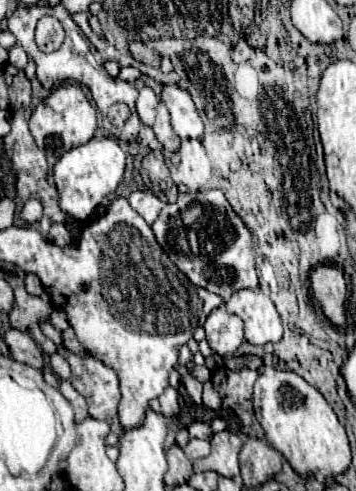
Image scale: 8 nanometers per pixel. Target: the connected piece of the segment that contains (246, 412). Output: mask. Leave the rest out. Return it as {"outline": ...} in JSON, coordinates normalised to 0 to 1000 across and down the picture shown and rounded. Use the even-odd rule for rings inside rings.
{"outline":[[[604,752],[598,756],[598,788],[626,813],[626,829],[643,829],[666,853],[677,857],[677,882],[716,894],[744,894],[744,882],[711,841],[711,780],[728,768],[722,756],[705,752]]]}

